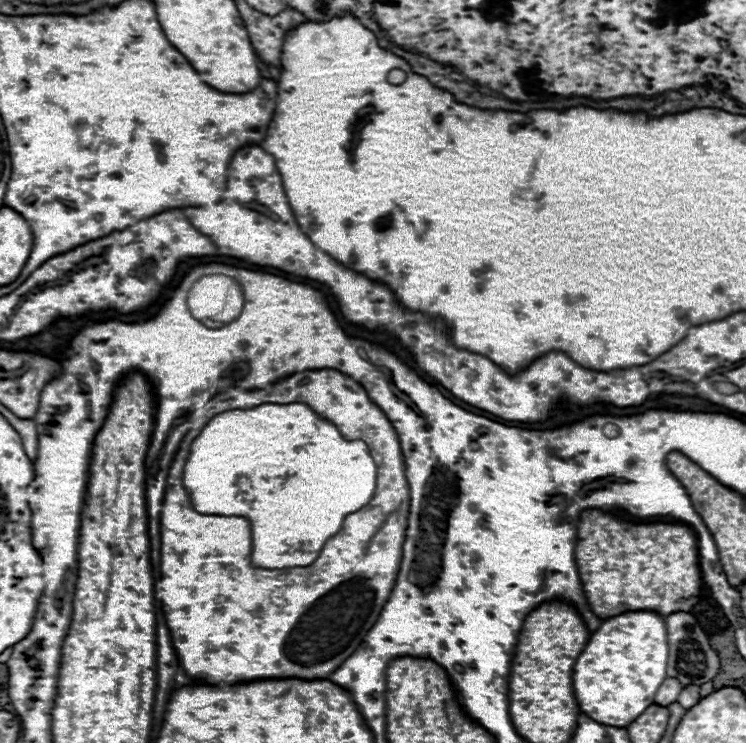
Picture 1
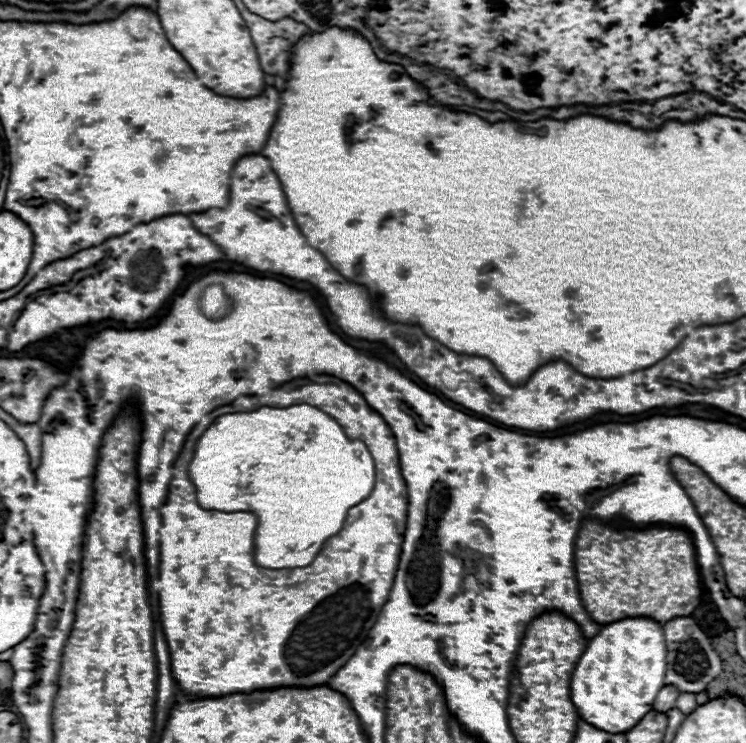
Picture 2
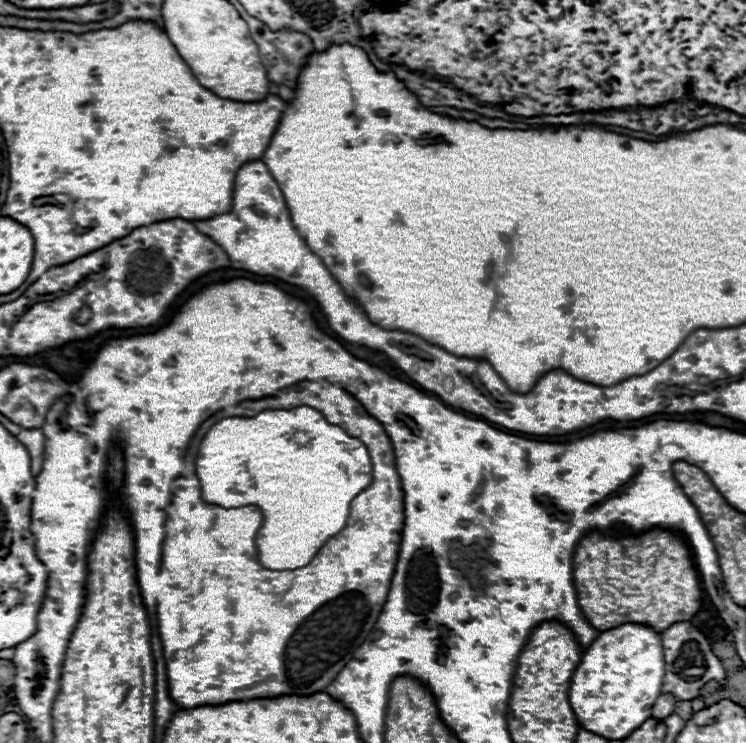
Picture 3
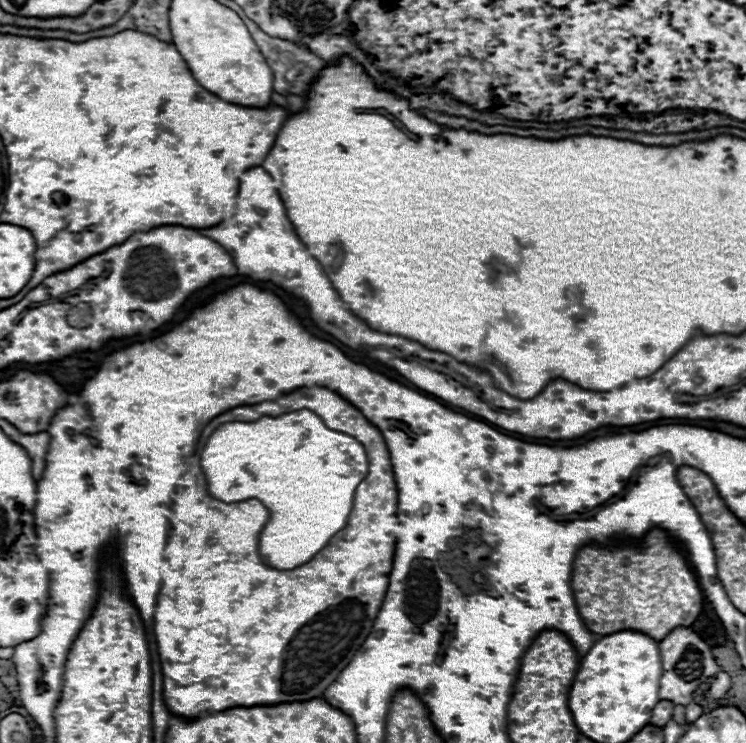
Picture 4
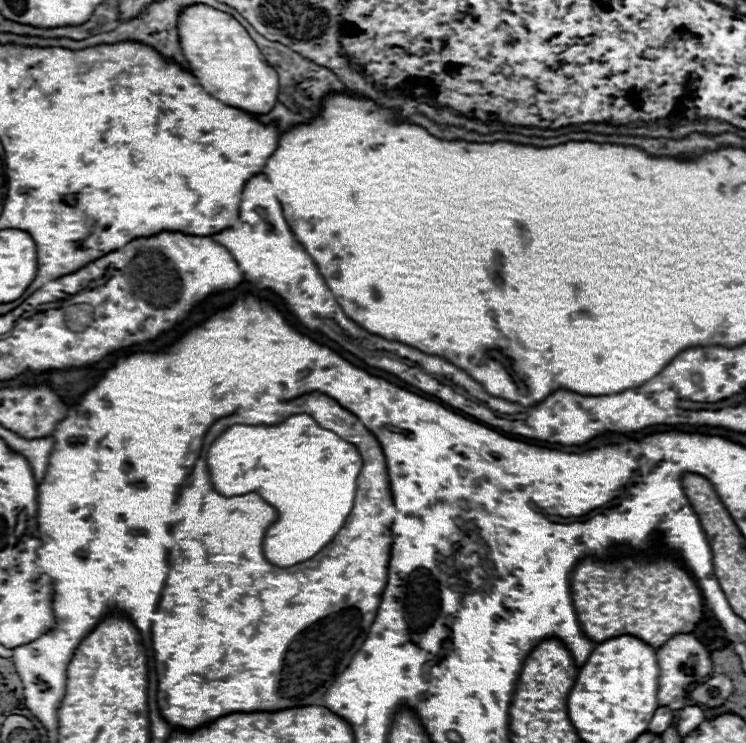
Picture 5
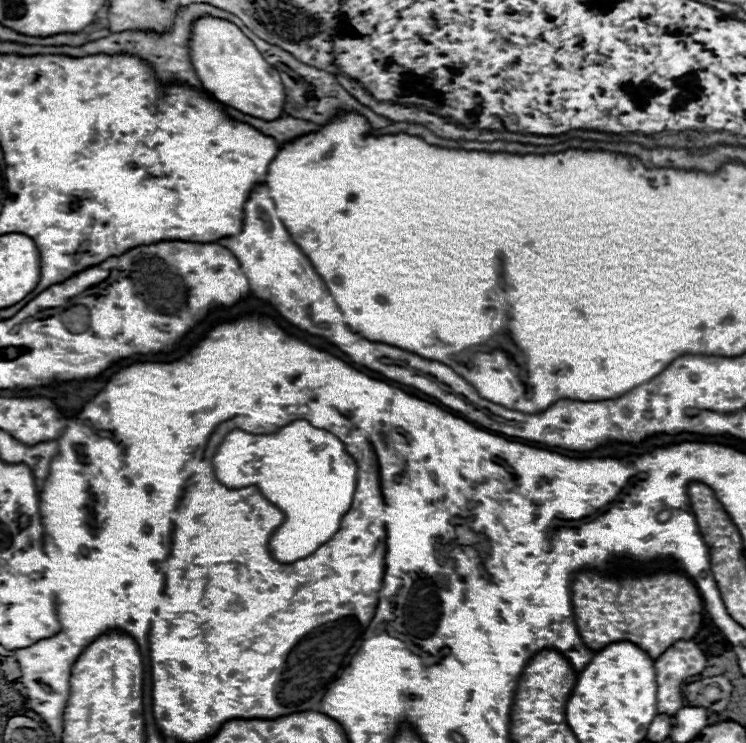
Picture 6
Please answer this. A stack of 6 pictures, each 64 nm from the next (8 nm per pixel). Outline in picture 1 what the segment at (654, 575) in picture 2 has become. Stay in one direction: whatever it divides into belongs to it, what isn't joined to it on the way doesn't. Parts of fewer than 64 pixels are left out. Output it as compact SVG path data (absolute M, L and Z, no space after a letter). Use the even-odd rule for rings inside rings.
M588 508L578 518L576 564L586 600L600 618L618 616L620 612L630 610L654 610L662 616L668 616L670 612L690 612L698 602L696 598L702 588L696 534L690 526L682 524L636 524L612 512Z

